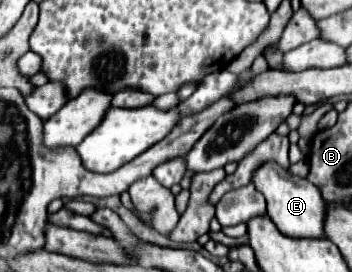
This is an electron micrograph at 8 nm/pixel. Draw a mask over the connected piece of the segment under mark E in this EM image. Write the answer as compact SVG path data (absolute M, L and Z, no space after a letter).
M270 161L260 165L252 177L254 187L266 199L266 215L274 221L274 225L288 237L324 237L324 213L326 203L318 197L318 189L302 177L292 175L288 169Z

